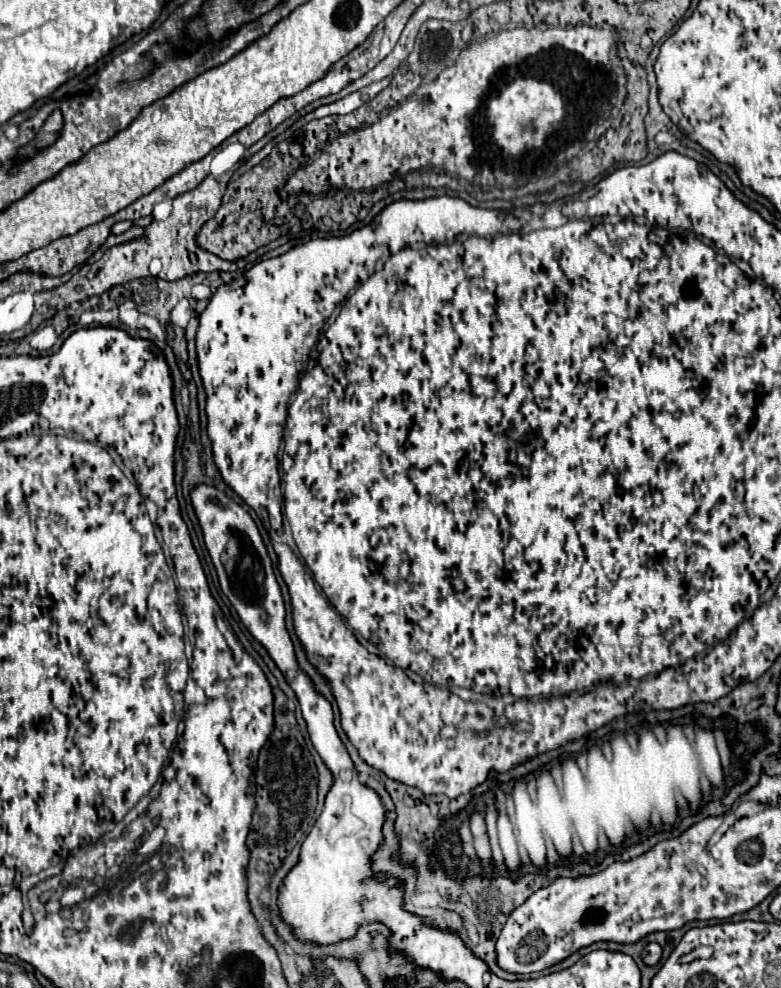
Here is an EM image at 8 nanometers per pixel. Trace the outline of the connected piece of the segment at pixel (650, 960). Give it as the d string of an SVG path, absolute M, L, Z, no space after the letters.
M654 942L648 944L648 946L642 950L642 960L644 960L644 964L648 964L648 966L658 964L660 956L662 956L662 948L660 948L658 944L654 944Z

